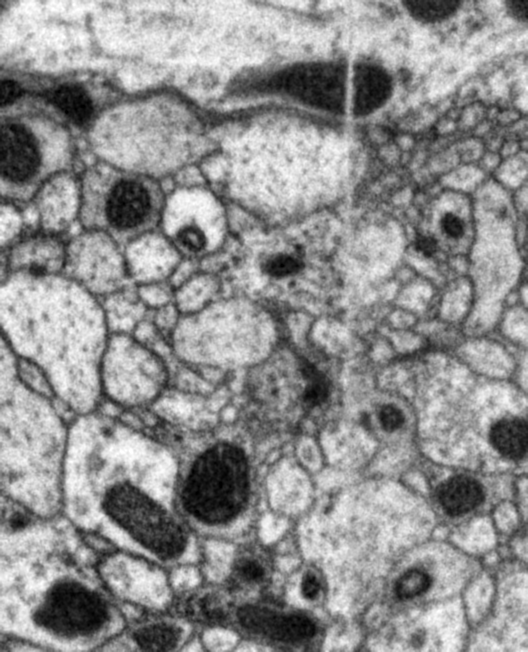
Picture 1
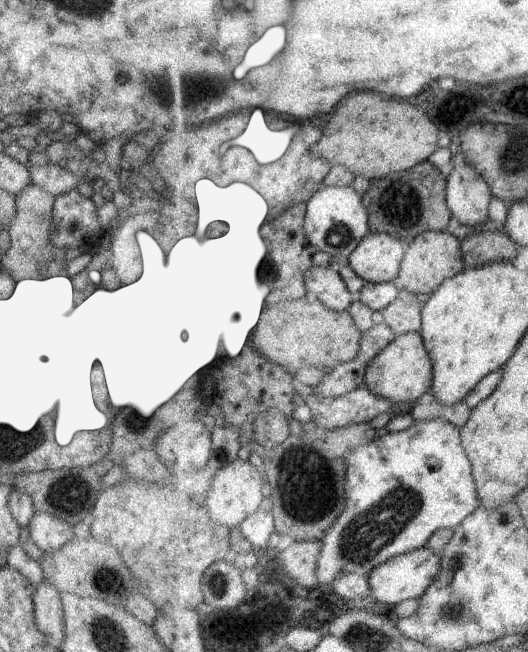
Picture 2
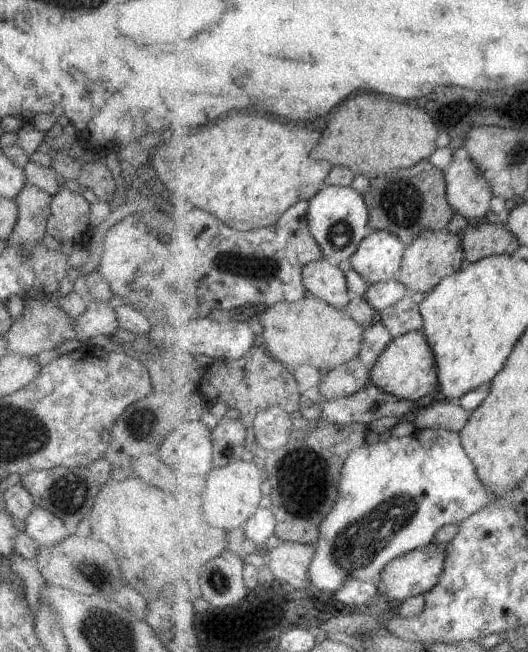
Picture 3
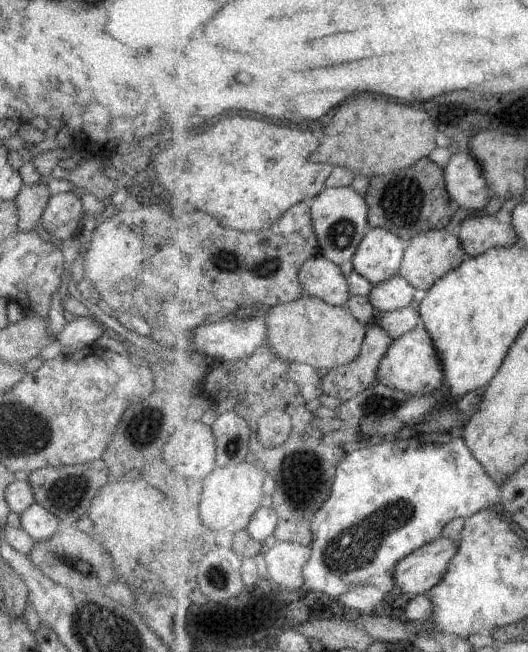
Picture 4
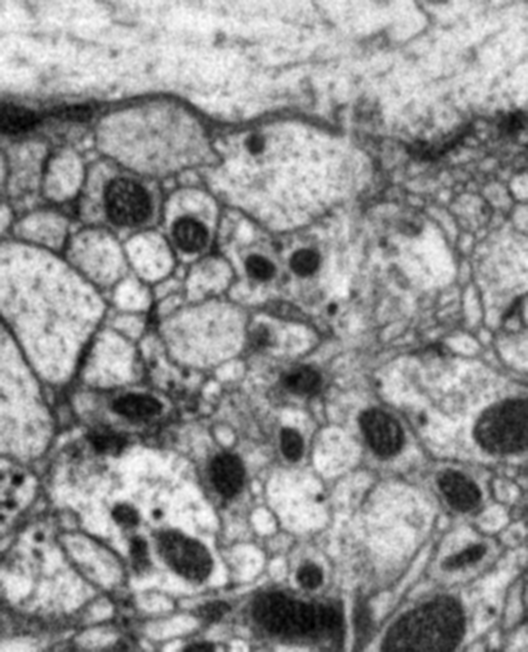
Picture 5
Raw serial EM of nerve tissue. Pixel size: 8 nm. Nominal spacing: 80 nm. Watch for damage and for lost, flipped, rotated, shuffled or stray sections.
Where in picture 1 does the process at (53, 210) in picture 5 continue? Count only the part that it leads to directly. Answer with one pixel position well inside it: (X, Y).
(46, 254)

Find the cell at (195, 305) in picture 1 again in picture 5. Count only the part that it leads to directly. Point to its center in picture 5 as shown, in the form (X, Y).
(207, 278)

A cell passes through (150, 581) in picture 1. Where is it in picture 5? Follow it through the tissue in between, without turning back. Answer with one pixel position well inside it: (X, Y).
(92, 562)

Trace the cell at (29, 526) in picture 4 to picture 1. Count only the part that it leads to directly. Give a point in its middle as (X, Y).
(478, 535)

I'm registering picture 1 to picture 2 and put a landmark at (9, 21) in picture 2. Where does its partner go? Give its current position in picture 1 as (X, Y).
(518, 21)

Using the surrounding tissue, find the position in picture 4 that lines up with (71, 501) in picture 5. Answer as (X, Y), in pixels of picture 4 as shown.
(456, 501)

